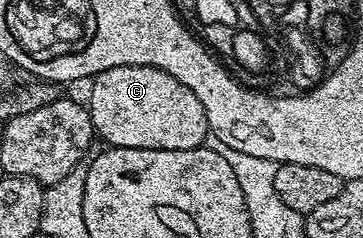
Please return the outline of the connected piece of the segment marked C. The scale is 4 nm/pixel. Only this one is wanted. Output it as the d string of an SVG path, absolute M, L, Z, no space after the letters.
M113 66L93 76L86 108L94 132L111 147L146 149L194 149L205 144L209 135L207 113L196 93L177 81L171 74L154 66Z

